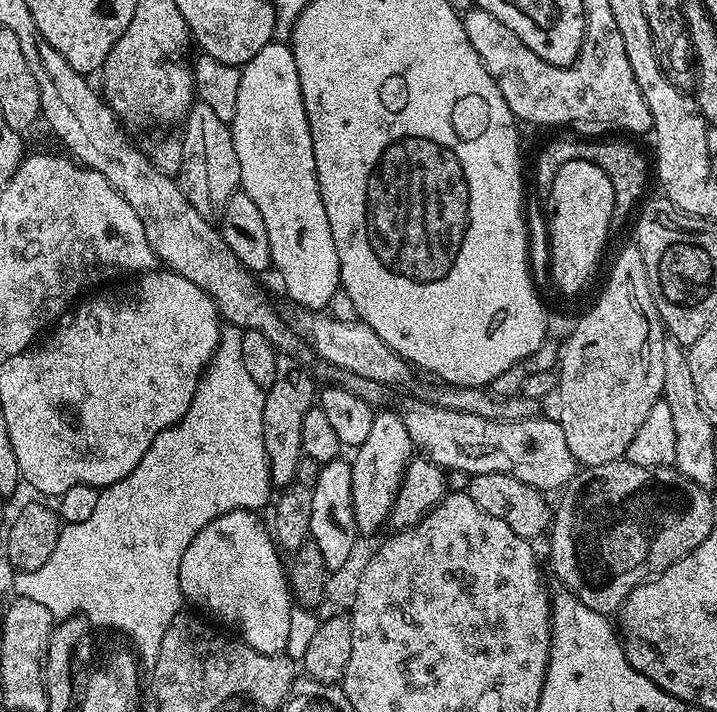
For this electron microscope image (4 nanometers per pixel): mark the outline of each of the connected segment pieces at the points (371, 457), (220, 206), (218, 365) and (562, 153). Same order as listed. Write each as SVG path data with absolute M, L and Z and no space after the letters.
M376 412L374 427L366 442L355 449L351 457L352 465L352 493L354 494L354 522L357 533L376 532L383 524L389 523L392 507L400 489L404 472L408 469L408 462L414 449L410 438L406 434L403 419L392 412Z
M196 102L188 109L183 121L181 168L178 173L190 206L202 214L202 218L219 222L226 210L226 202L240 188L238 154L234 154L234 138L229 124L222 122L210 110L210 106Z
M235 326L221 327L220 345L216 347L215 354L212 355L208 367L204 369L204 374L200 377L196 393L190 402L190 410L186 410L186 414L177 424L162 430L156 435L154 442L150 442L150 450L146 450L146 454L142 454L142 462L138 462L138 466L134 466L134 470L130 470L130 474L126 474L126 478L100 489L97 507L89 518L86 518L84 522L64 524L61 527L58 542L55 543L54 551L46 562L40 564L37 570L16 572L13 575L12 586L16 592L14 594L17 597L26 597L34 602L41 603L42 606L50 610L53 619L61 620L75 615L83 615L87 617L93 627L116 628L130 636L137 648L135 648L135 651L139 661L148 660L148 663L143 666L148 670L151 670L157 664L162 638L165 636L170 622L183 607L184 599L181 594L178 570L180 569L182 556L186 552L186 547L190 546L194 534L198 534L198 530L202 530L202 526L214 522L214 518L222 518L222 514L230 514L239 508L247 512L260 510L260 507L267 502L268 495L270 495L270 500L274 492L272 479L268 473L268 459L266 458L266 446L264 445L262 410L264 409L265 389L260 388L258 382L254 382L254 378L250 378L246 366L242 363L241 335L241 329Z
M552 140L536 156L536 188L540 194L547 194L548 180L554 182L554 174L566 166L566 162L585 160L594 162L602 170L606 170L606 178L610 178L610 186L614 186L614 213L628 212L641 203L640 195L650 180L650 164L632 144L623 144L620 140Z

